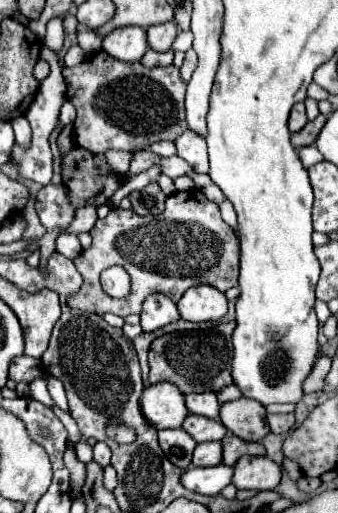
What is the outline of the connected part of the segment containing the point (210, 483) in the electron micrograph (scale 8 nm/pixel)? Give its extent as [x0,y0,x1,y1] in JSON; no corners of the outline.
[181,464,233,496]

